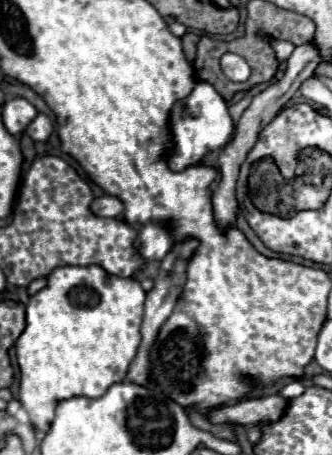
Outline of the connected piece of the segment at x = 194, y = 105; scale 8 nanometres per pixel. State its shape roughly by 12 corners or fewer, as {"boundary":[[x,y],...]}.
{"boundary":[[207,81],[171,113],[173,171],[223,147],[233,121]]}

